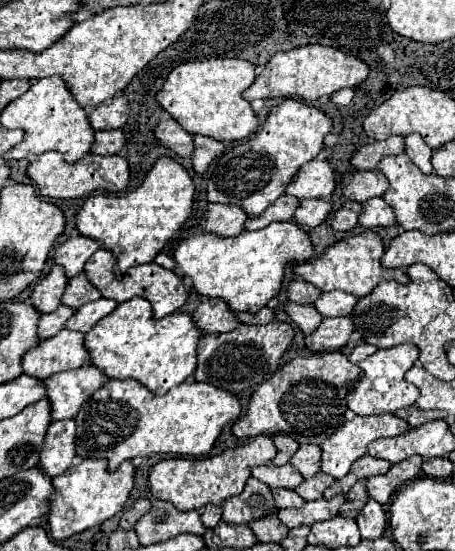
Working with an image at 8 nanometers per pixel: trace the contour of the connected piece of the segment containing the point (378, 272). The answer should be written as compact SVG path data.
M364 231L358 235L352 235L348 239L342 239L334 245L330 245L322 255L316 255L304 263L294 265L294 273L300 275L304 281L316 285L322 291L334 291L342 289L346 293L352 293L356 297L368 295L380 281L384 279L394 279L398 283L408 283L406 273L402 269L386 269L382 267L380 259L384 255L384 245L382 239L378 237L376 231Z

